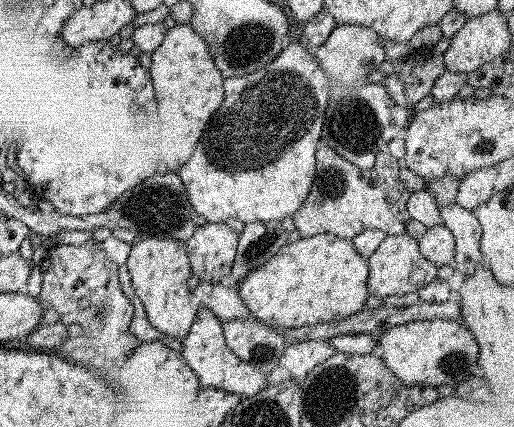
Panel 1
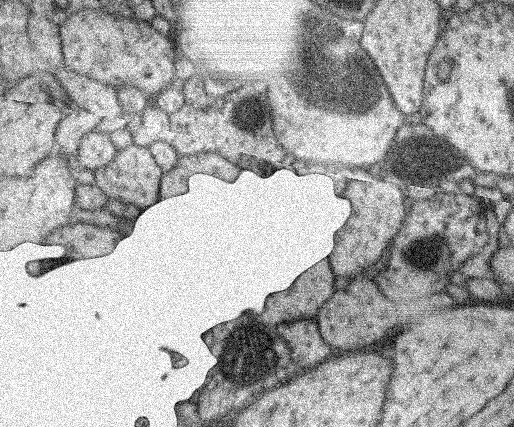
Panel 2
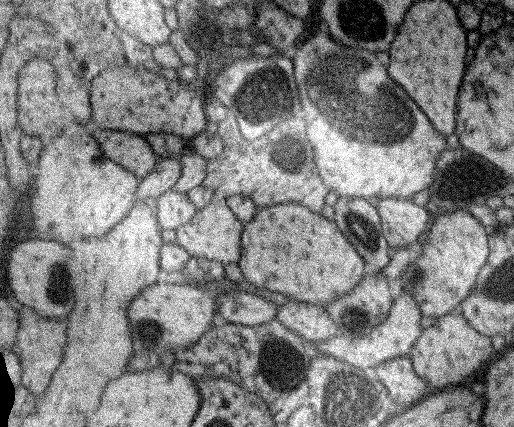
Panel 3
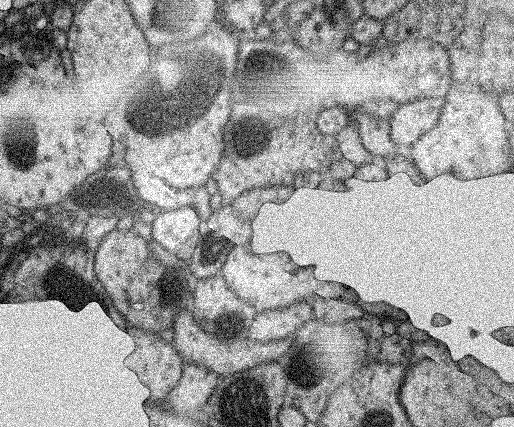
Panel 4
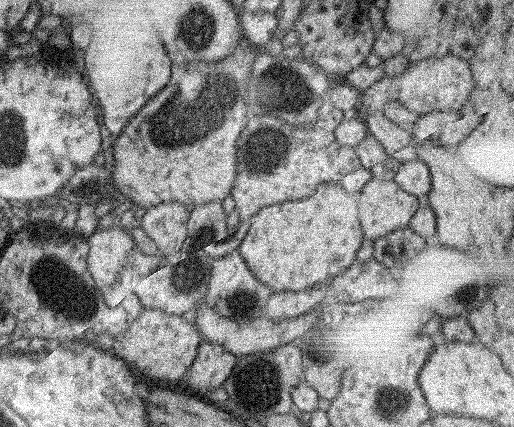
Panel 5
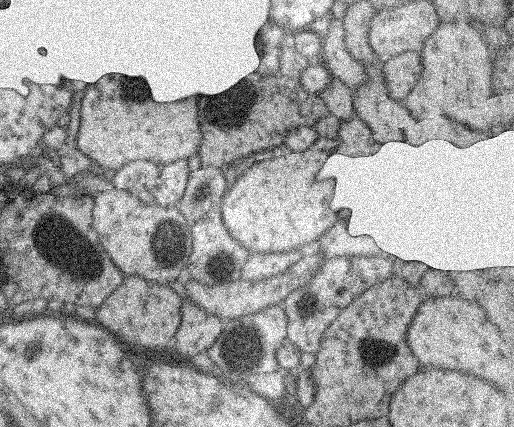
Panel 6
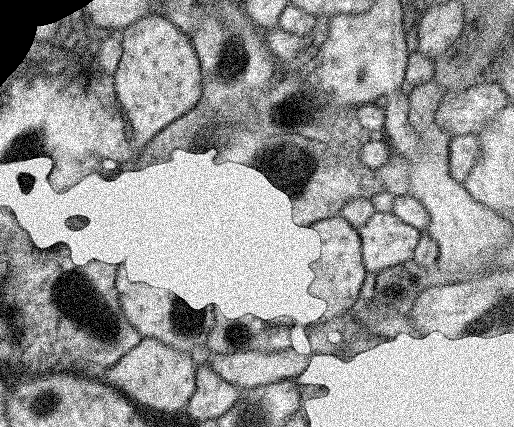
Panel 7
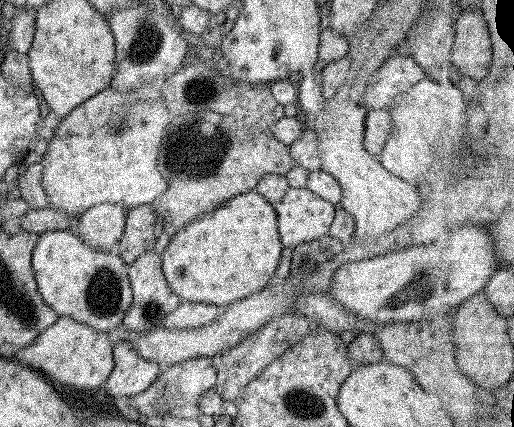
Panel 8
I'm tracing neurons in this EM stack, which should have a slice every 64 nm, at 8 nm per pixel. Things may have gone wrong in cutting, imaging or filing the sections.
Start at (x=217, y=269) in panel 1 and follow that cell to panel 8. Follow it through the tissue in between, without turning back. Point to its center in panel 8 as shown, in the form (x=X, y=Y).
(x=101, y=226)

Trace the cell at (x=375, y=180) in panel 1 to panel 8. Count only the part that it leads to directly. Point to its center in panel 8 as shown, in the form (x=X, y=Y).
(x=206, y=158)

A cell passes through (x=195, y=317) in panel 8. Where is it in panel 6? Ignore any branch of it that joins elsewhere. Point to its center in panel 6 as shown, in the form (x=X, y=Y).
(x=258, y=266)

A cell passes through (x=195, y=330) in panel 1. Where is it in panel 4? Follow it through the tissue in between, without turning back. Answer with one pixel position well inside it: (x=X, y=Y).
(x=195, y=347)

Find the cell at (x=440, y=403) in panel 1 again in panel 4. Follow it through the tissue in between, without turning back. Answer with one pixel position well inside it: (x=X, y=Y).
(x=446, y=396)

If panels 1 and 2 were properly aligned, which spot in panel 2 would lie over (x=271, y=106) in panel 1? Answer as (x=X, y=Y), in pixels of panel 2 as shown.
(x=312, y=42)

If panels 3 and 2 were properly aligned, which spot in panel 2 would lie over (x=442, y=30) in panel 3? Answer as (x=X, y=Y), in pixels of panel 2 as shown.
(x=419, y=9)

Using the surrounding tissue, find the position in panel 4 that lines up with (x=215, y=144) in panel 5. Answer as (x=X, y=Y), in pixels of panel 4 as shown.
(x=193, y=133)

